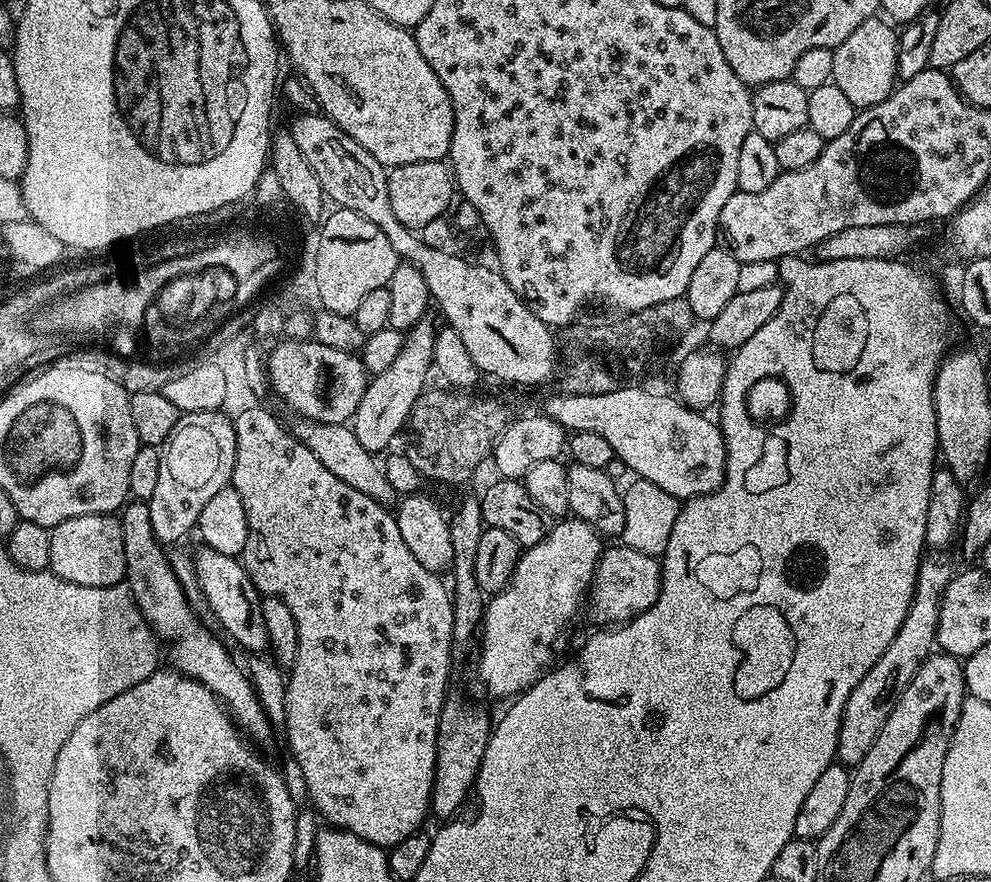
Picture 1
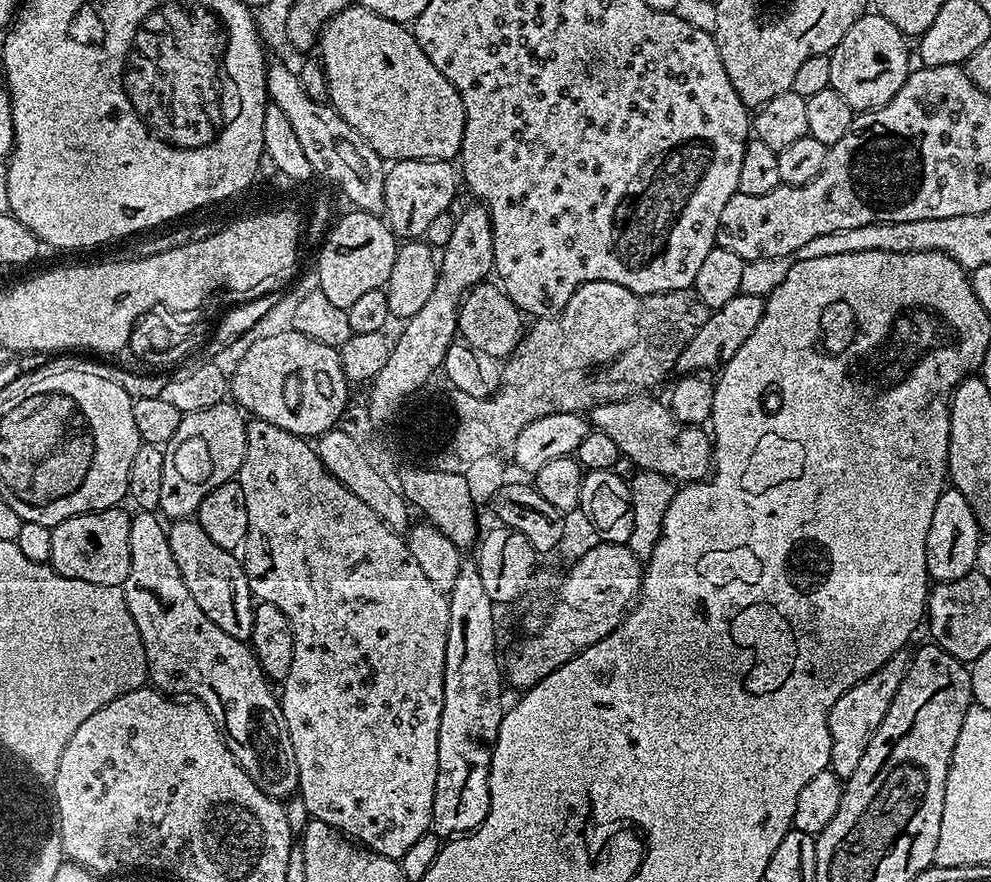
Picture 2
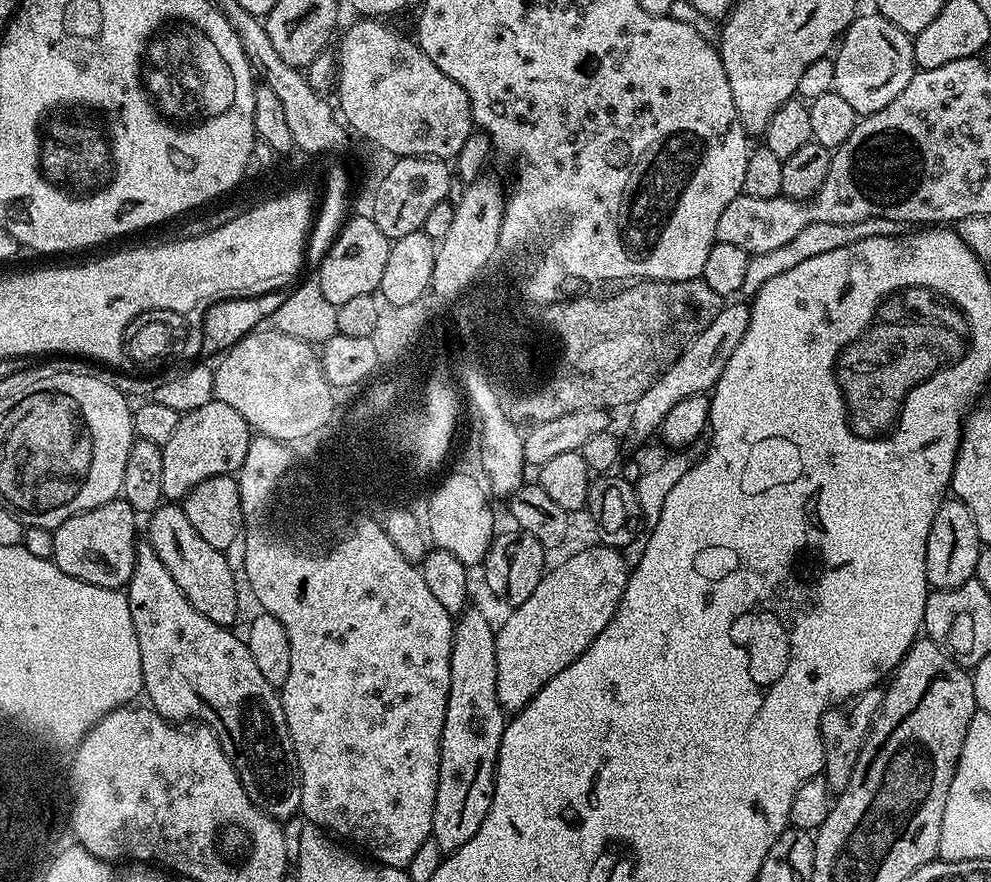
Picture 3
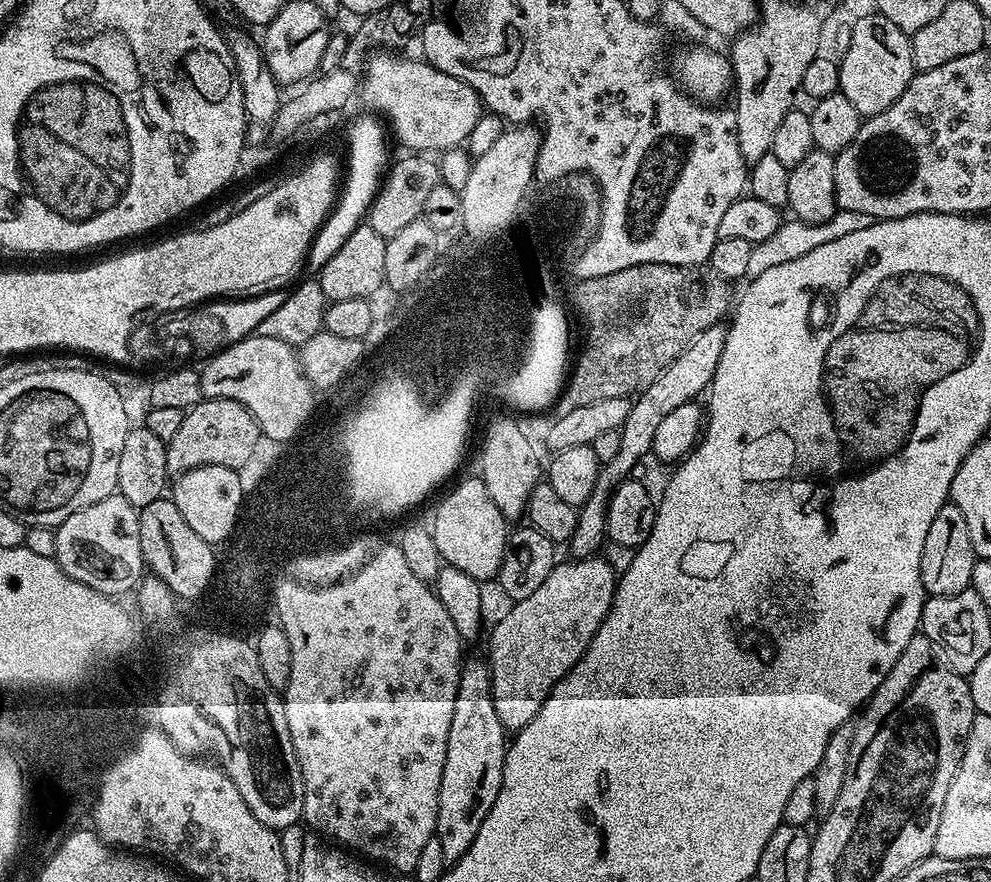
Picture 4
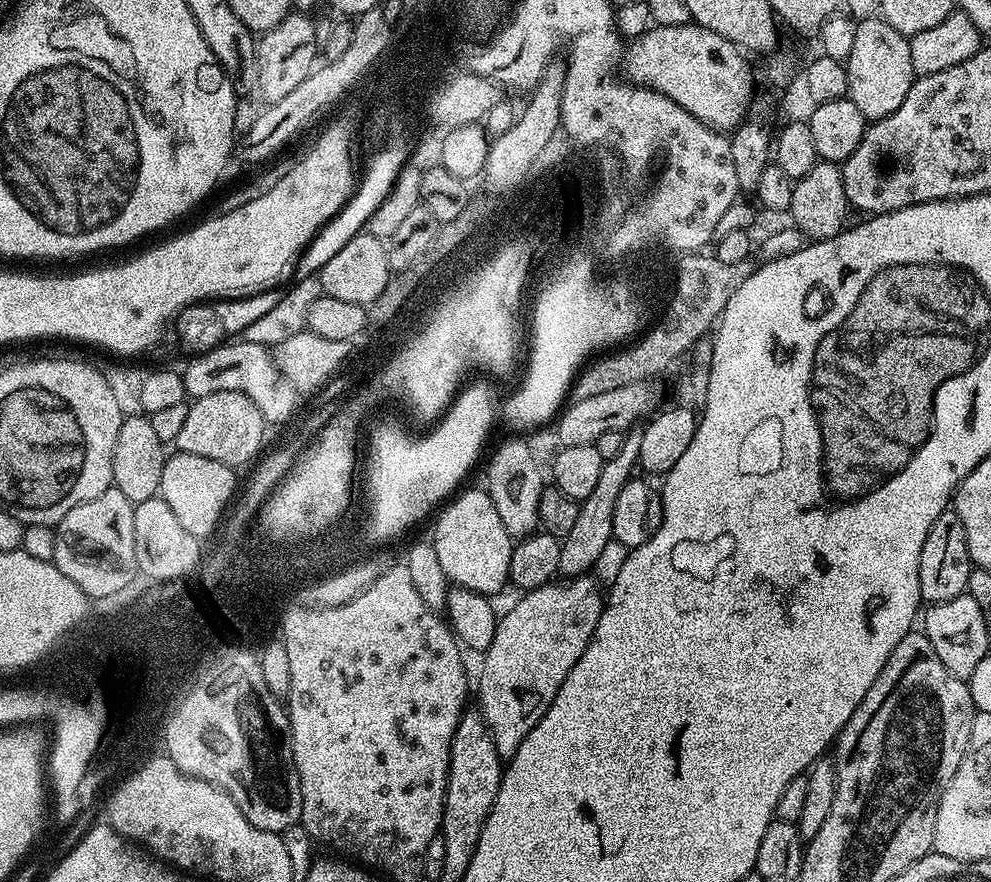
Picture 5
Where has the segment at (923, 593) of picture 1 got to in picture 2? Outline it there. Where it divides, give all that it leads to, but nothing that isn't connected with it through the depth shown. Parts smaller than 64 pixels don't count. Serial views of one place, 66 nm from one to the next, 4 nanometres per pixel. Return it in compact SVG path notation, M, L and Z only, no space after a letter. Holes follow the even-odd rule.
M907 651L896 652L874 674L870 674L862 682L858 682L842 698L834 702L828 711L828 729L830 730L830 762L828 768L839 780L847 781L858 770L862 763L862 754L866 754L866 746L870 746L870 738L882 726L882 718L886 718L886 710L890 710L890 702L894 702L894 694L898 694L898 686L902 686L902 678L908 669L910 656Z

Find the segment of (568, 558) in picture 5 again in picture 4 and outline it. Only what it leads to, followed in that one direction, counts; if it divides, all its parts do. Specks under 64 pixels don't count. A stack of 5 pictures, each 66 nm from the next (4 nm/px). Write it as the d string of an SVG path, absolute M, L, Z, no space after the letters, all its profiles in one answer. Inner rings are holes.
M719 322L710 326L676 361L671 362L670 366L666 366L654 382L646 386L631 401L626 414L626 422L619 429L622 443L618 445L618 454L615 458L610 458L610 462L602 465L598 474L598 482L594 486L594 494L590 494L586 503L579 505L576 532L570 541L573 557L594 556L605 547L608 534L606 530L608 499L612 497L613 488L617 488L623 480L629 479L635 473L632 471L635 470L636 463L644 455L647 457L651 453L654 433L658 430L662 418L666 418L666 414L670 414L670 410L675 410L677 406L693 403L696 395L703 388L705 391L711 385L714 374L718 370L718 358L722 358L722 348L726 346L727 338L728 329L723 323Z

